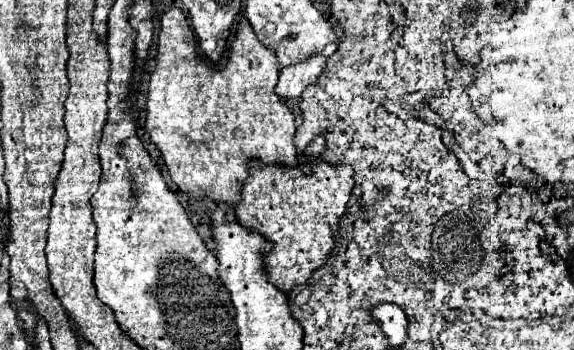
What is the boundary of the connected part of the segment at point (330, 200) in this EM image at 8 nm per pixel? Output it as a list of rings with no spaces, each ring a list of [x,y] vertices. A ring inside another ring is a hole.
[[[318,134],[306,150],[298,154],[298,164],[292,168],[252,160],[248,166],[248,178],[240,192],[242,200],[234,208],[240,224],[274,242],[274,250],[266,258],[266,270],[272,284],[284,292],[290,292],[296,284],[304,284],[312,272],[326,262],[334,248],[338,218],[346,212],[346,204],[354,188],[352,166],[328,164],[322,158],[324,146],[324,136]],[[302,162],[306,162],[310,174],[304,172]]]

